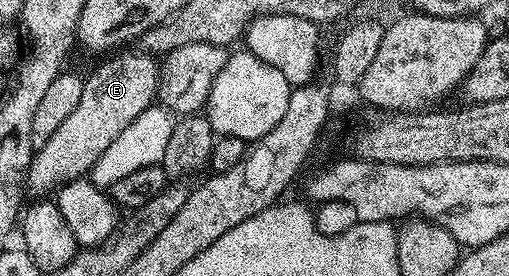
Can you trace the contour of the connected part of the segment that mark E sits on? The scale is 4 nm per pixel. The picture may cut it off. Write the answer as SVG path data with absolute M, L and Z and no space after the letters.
M118 52L91 72L90 78L84 81L84 96L80 96L80 104L56 128L52 140L44 144L44 148L35 150L30 159L30 169L26 171L25 185L35 190L35 195L46 196L57 191L63 182L72 182L75 178L89 175L90 169L104 156L108 144L136 120L148 107L155 105L160 85L160 66L151 55L145 52Z

